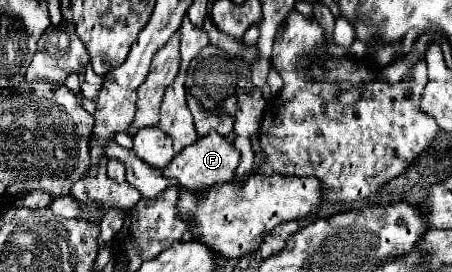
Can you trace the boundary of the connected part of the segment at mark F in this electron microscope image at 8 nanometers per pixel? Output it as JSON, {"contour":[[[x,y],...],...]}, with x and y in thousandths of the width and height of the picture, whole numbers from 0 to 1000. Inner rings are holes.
{"contour":[[[465,482],[456,504],[442,504],[438,518],[429,518],[425,533],[416,533],[412,548],[403,548],[381,592],[376,607],[367,607],[358,621],[358,636],[372,658],[394,658],[394,673],[416,695],[416,702],[438,702],[438,695],[460,695],[473,673],[491,673],[491,665],[513,665],[518,658],[518,621],[531,592],[527,548],[504,526],[491,496],[482,496],[478,482]]]}

